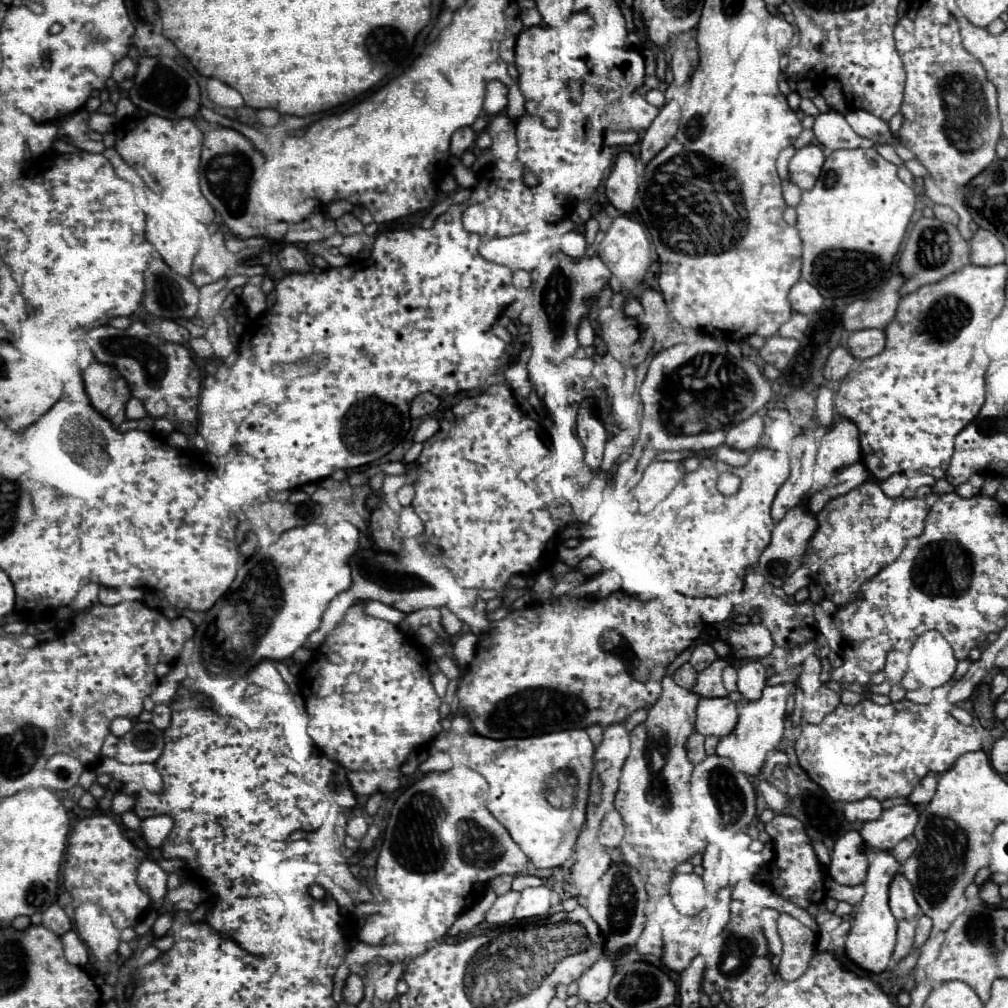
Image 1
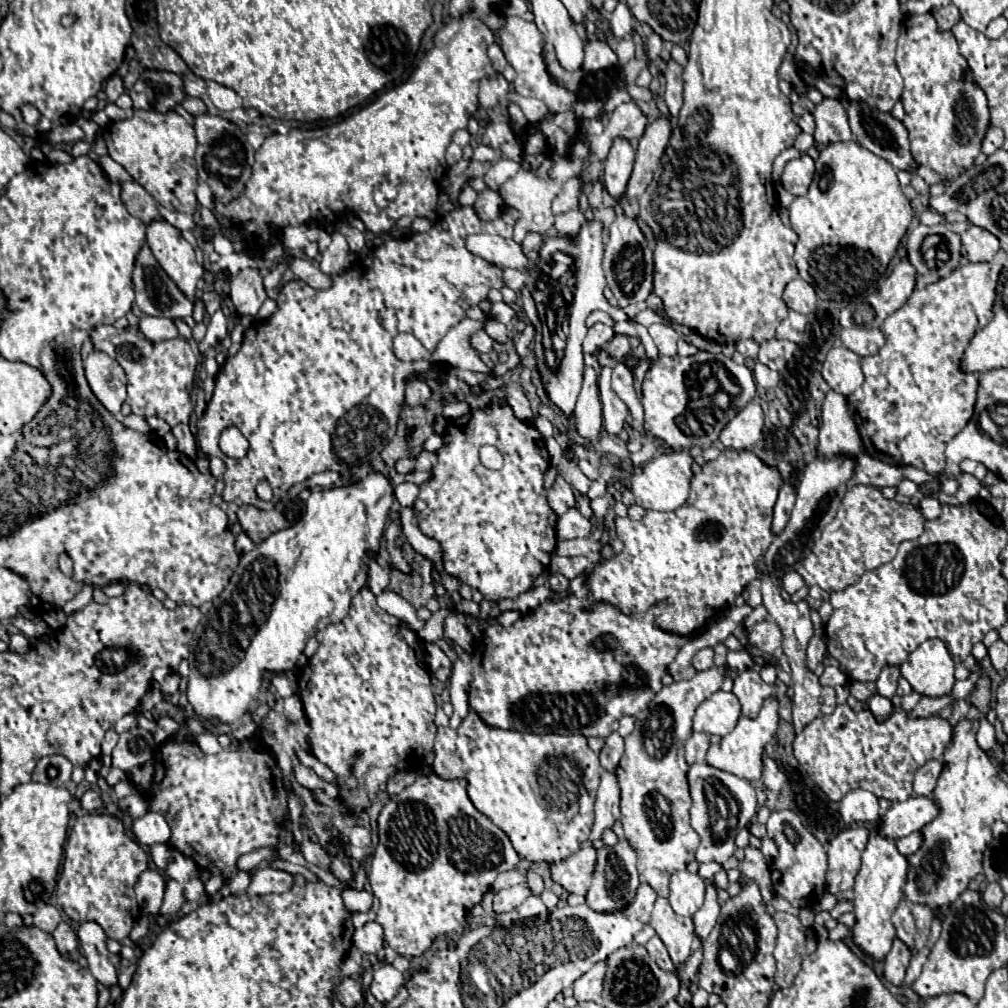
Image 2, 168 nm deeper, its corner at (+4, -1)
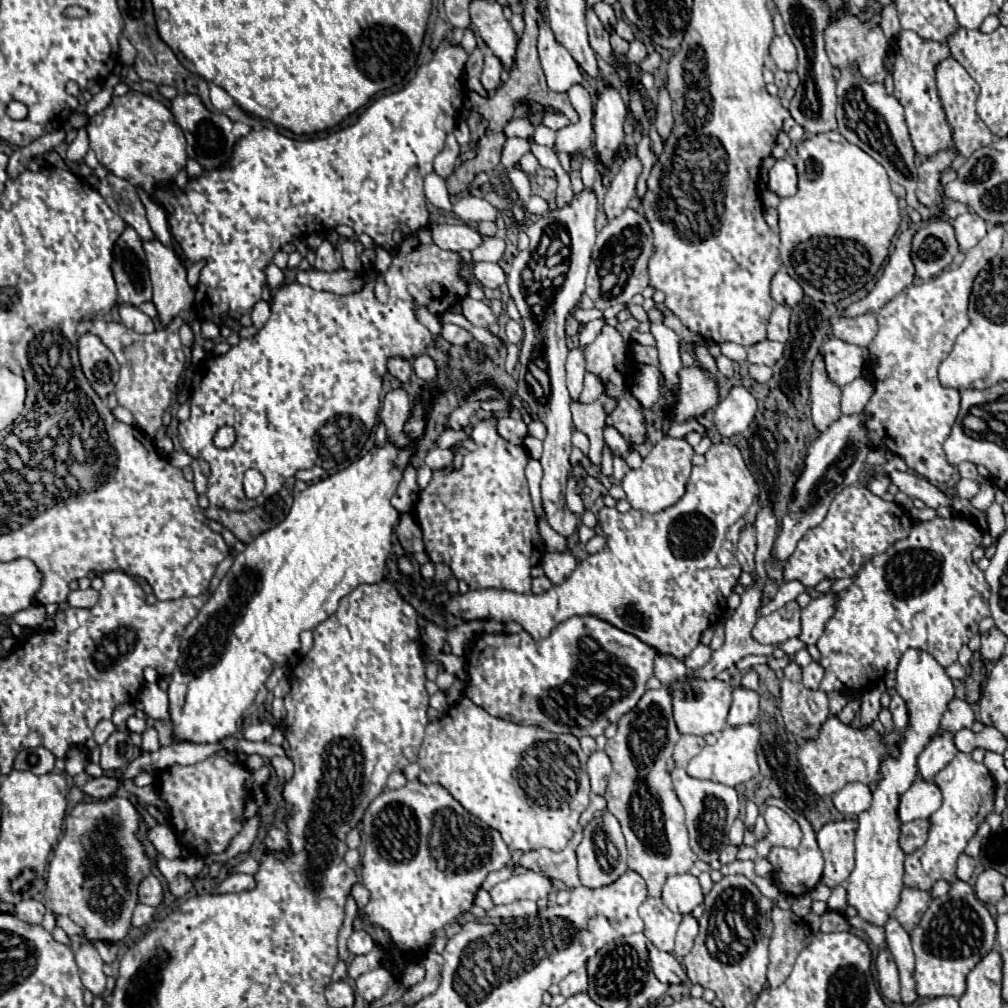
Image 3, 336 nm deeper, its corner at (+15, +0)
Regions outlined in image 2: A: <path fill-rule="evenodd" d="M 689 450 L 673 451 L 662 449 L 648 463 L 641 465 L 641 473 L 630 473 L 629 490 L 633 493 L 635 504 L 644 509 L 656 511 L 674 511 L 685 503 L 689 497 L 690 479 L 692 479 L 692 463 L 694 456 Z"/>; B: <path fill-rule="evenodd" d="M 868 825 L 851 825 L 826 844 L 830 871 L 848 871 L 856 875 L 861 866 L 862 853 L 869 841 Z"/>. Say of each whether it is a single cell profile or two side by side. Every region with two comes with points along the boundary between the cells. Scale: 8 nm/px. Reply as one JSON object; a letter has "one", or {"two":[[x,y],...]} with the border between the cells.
{"A":"one","B":"one"}

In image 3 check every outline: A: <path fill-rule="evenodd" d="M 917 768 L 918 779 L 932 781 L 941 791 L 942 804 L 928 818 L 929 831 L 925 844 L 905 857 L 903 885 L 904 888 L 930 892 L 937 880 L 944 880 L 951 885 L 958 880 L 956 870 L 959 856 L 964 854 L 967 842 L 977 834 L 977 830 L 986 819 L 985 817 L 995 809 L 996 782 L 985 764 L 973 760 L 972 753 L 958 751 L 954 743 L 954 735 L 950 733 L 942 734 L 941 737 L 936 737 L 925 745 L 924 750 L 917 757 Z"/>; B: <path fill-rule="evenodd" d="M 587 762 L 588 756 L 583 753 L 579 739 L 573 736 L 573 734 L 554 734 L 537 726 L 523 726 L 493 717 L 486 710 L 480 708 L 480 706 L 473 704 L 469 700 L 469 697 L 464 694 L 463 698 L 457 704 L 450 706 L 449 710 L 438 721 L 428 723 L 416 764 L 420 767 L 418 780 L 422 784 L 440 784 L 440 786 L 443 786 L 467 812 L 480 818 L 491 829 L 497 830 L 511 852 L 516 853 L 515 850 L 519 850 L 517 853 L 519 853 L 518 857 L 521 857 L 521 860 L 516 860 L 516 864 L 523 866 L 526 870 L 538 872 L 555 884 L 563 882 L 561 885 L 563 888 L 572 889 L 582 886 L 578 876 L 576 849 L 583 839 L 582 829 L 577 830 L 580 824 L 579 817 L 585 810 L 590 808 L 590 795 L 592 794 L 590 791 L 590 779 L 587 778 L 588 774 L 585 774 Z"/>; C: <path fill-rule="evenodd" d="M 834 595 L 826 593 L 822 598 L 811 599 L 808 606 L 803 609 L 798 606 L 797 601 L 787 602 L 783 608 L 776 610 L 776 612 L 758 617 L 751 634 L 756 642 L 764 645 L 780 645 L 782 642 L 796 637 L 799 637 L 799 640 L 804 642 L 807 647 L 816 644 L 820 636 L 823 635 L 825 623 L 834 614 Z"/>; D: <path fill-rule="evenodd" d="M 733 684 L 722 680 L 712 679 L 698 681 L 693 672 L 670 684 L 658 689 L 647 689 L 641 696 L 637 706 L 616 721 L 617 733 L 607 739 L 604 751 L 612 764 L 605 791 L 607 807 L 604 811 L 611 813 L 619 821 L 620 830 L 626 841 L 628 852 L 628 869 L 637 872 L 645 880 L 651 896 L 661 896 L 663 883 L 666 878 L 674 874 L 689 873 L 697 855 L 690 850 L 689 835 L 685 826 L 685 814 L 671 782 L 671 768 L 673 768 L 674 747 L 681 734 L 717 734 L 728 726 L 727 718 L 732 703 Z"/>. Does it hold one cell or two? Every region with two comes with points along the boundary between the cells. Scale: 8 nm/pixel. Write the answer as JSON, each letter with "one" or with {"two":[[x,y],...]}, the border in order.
{"A":{"two":[[957,750],[954,756],[932,780]]},"B":{"two":[[577,830],[572,834],[565,847],[558,851],[539,847],[519,854]]},"C":{"two":[[801,609],[799,614],[799,636]]},"D":{"two":[[670,686],[672,716],[676,727],[681,733]]}}

